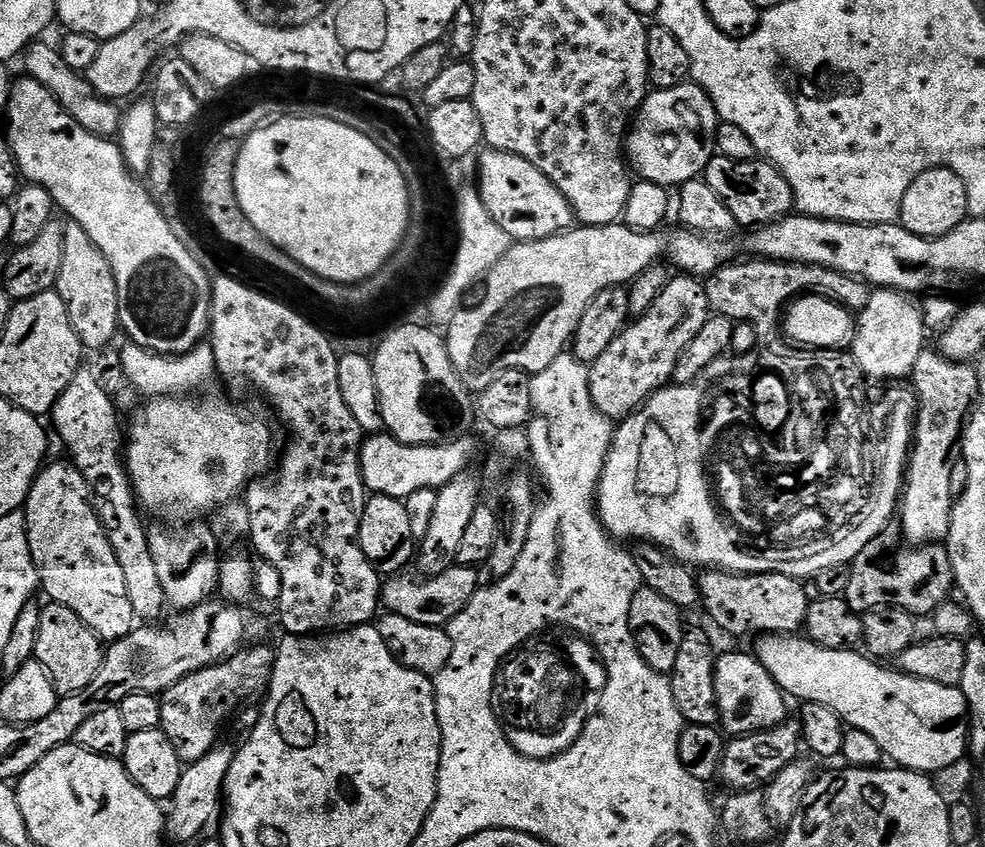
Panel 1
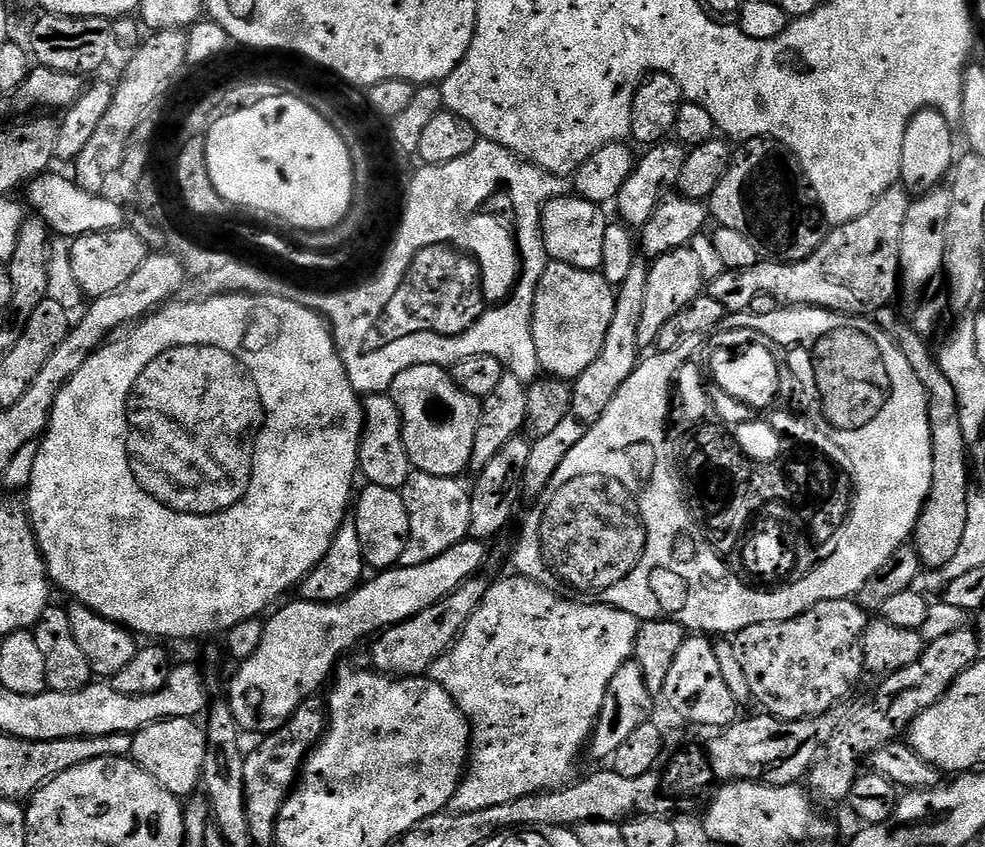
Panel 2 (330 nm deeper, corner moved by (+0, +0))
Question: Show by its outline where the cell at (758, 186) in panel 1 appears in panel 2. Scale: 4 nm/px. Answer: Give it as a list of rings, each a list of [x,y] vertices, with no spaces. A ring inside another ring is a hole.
[[[763,136],[745,140],[735,149],[722,182],[710,197],[710,216],[719,227],[744,234],[761,257],[778,264],[793,264],[814,254],[830,231],[798,158],[779,140]]]

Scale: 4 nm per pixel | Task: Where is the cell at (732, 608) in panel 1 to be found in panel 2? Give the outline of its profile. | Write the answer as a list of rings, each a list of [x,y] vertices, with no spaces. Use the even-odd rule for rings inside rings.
[[[855,599],[823,600],[792,620],[751,624],[735,633],[732,645],[750,682],[752,700],[760,703],[767,715],[780,720],[810,720],[831,713],[832,707],[846,699],[860,679],[865,679],[863,638],[869,619],[869,613]]]

